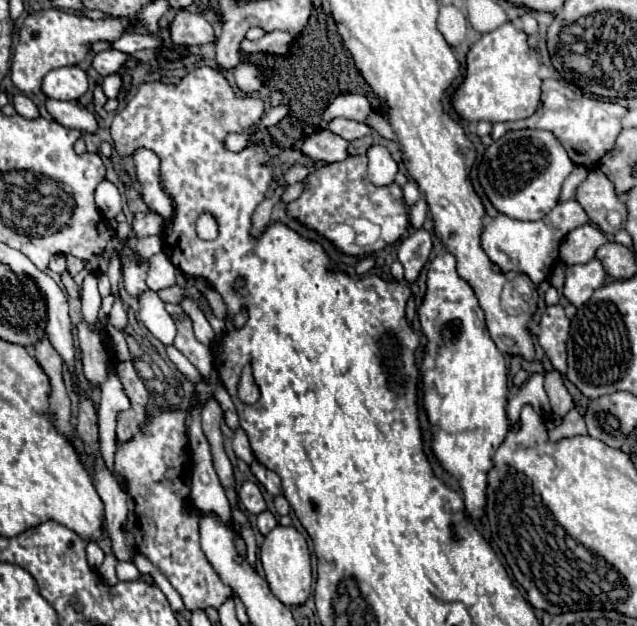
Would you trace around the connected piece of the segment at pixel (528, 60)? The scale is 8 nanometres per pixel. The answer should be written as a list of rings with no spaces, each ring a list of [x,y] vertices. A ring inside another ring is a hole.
[[[512,22],[484,34],[466,56],[466,78],[452,98],[454,110],[470,120],[488,122],[508,122],[530,118],[540,106],[540,52],[528,46],[526,32],[518,30]]]

